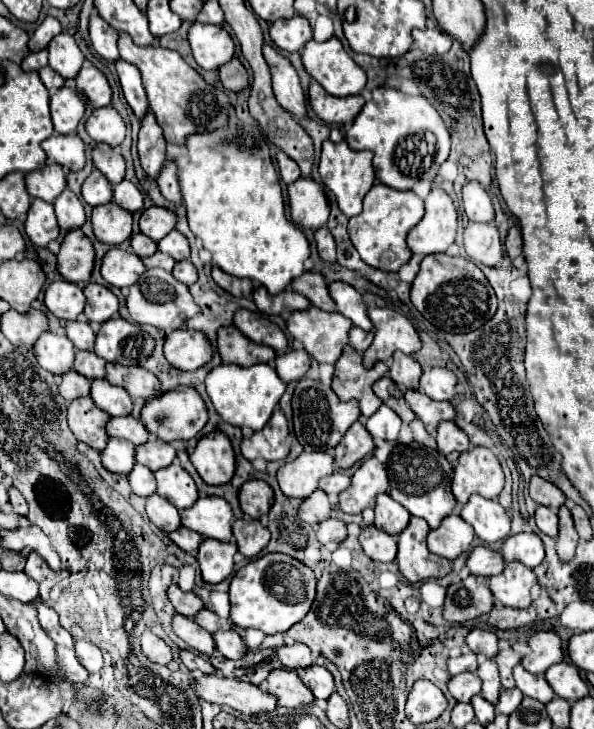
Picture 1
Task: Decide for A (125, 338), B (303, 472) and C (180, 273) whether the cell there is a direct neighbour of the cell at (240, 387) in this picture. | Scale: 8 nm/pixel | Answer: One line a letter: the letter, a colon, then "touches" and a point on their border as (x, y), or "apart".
A: apart
B: apart
C: apart

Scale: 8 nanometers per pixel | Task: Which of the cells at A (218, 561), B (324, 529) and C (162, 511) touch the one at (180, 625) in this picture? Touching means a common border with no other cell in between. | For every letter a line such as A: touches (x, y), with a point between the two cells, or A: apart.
A: apart
B: apart
C: apart

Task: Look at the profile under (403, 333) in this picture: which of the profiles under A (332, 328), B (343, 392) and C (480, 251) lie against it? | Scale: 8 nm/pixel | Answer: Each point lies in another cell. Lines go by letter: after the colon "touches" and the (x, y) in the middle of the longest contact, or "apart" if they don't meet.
A: apart
B: touches (378, 361)
C: apart

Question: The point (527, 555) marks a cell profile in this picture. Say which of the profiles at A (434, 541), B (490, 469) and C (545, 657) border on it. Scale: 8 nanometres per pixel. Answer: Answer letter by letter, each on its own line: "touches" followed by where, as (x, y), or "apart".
A: apart
B: apart
C: apart

